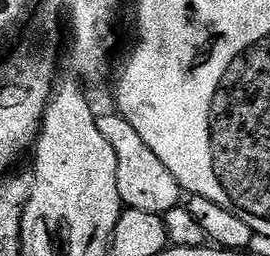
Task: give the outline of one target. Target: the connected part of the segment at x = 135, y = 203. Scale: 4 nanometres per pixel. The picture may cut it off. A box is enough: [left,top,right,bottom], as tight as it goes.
[98,112,182,216]

